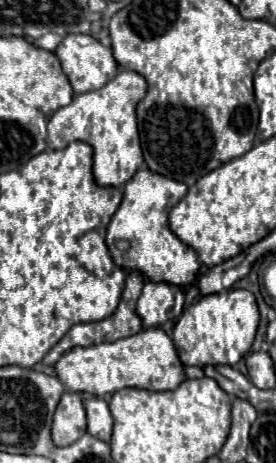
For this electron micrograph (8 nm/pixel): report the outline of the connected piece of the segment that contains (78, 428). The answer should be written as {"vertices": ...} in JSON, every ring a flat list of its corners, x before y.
{"vertices":[[65,392,53,416,53,426,51,426,53,444,69,446,75,440,79,440,79,436,83,436,85,432,87,424,85,424,83,402,77,392]]}

